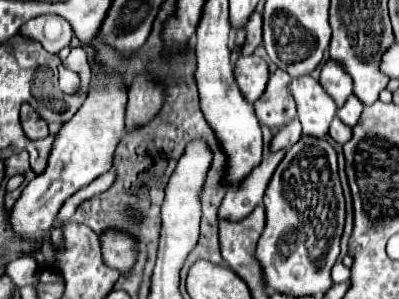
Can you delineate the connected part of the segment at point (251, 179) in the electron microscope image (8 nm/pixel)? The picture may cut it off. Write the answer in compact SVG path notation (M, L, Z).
M280 149L274 153L268 153L256 169L240 183L230 187L226 193L222 205L220 205L220 219L230 219L230 221L240 221L242 217L250 215L256 205L260 205L260 199L264 195L264 189L274 175L278 163L284 159L288 149Z

